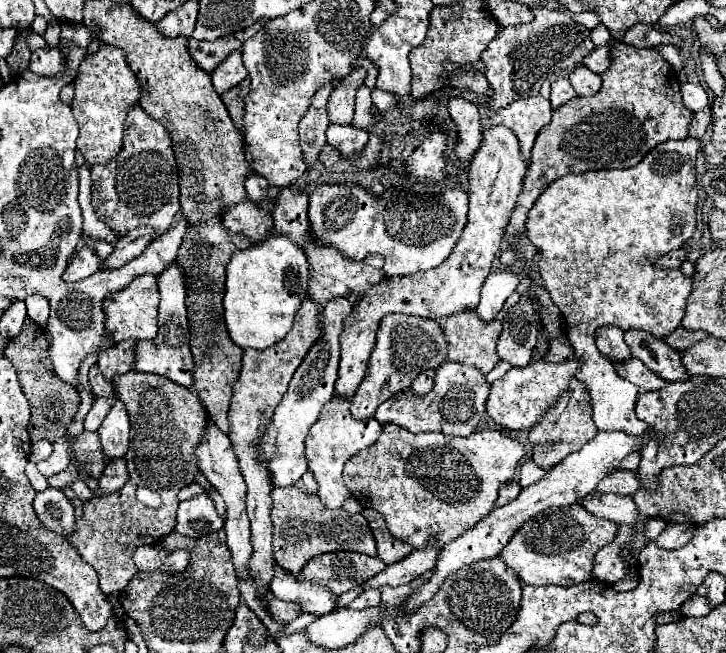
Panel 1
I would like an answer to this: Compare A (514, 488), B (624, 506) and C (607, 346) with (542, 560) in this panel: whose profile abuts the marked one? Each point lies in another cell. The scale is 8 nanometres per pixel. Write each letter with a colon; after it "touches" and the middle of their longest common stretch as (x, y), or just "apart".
A: apart
B: touches (596, 515)
C: apart

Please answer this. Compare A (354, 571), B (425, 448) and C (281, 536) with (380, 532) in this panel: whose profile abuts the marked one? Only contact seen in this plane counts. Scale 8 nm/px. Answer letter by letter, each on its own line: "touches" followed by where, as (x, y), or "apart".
A: touches (382, 560)
B: touches (389, 530)
C: touches (372, 532)

